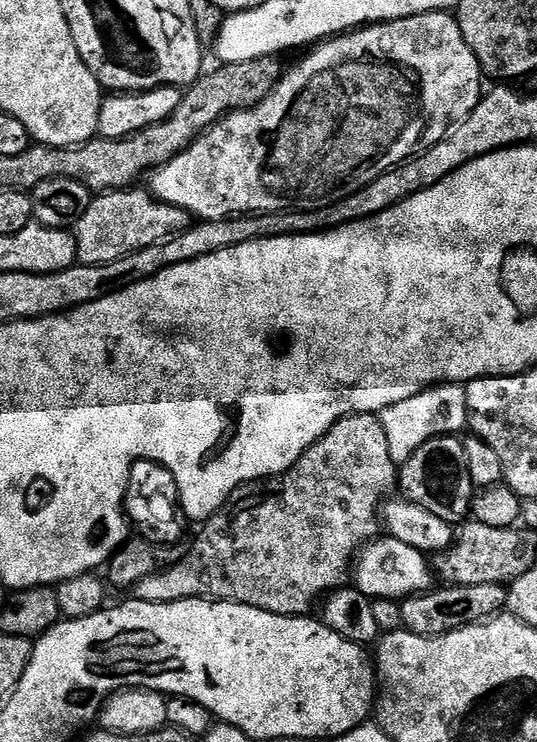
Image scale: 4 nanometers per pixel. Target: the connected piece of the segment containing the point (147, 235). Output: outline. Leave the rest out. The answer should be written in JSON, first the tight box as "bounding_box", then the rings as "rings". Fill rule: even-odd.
{"bounding_box":[74,190,188,264],"rings":[[[113,190],[97,195],[78,218],[74,229],[76,258],[80,264],[109,264],[143,248],[162,244],[188,231],[188,213],[173,204],[163,204],[149,191]]]}

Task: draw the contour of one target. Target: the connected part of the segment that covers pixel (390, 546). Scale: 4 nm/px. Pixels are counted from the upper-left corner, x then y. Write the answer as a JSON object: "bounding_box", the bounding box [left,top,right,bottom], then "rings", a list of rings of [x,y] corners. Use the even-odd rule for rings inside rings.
{"bounding_box":[350,535,433,602],"rings":[[[385,535],[384,540],[373,538],[355,553],[354,567],[350,576],[354,583],[355,591],[369,601],[392,600],[403,602],[410,596],[419,596],[433,591],[433,573],[430,569],[430,560],[427,555],[414,546],[406,546],[406,542],[398,542],[390,535]]]}

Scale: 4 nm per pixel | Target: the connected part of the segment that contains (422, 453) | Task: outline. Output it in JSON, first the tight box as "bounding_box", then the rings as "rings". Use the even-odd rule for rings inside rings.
{"bounding_box":[398,436,470,526],"rings":[[[440,436],[418,446],[418,450],[398,468],[398,488],[404,491],[401,492],[403,499],[421,504],[450,526],[459,526],[469,519],[470,496],[464,493],[467,484],[468,475],[458,455],[458,444],[451,436]]]}

